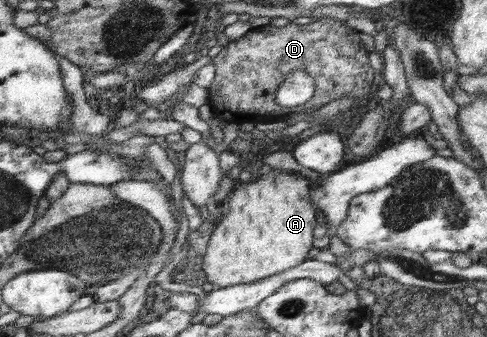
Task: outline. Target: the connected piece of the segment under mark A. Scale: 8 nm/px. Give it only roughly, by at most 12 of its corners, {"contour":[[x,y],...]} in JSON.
{"contour":[[273,168],[223,204],[200,259],[214,289],[310,260],[314,185]]}

